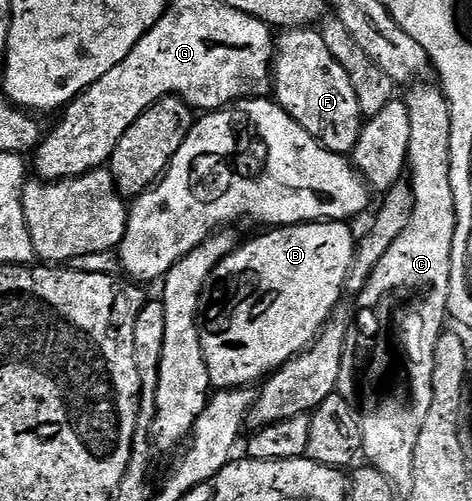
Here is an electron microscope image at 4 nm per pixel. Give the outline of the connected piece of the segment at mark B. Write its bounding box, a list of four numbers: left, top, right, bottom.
[199,220,357,389]

